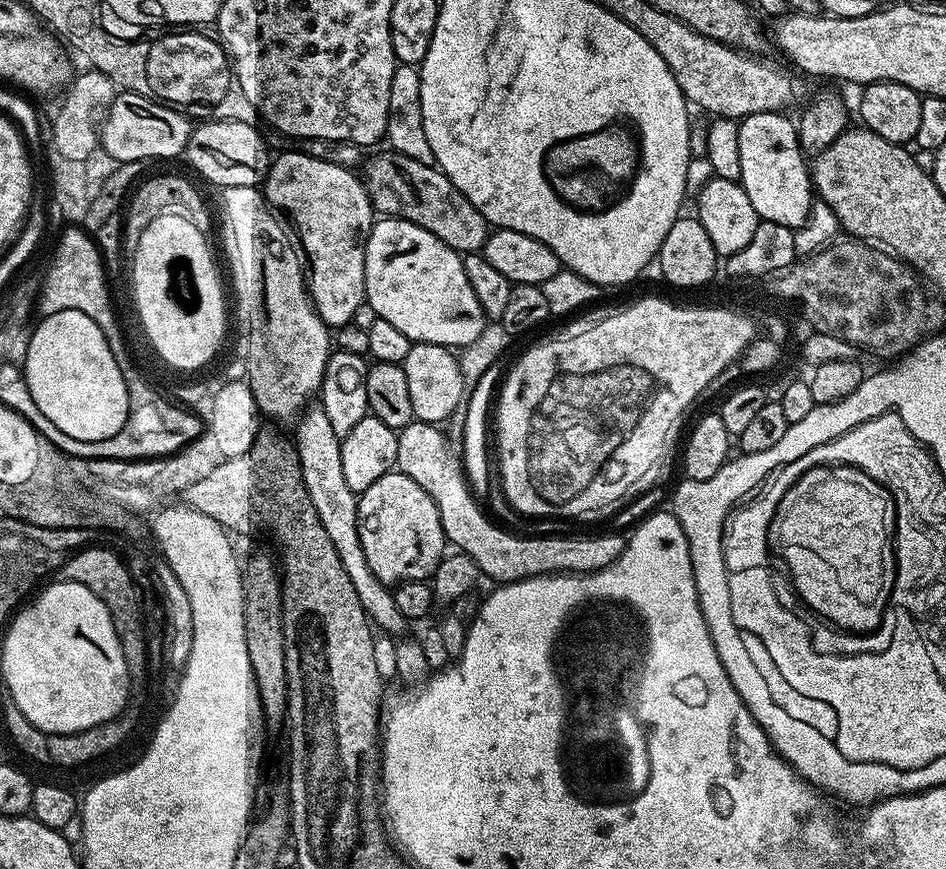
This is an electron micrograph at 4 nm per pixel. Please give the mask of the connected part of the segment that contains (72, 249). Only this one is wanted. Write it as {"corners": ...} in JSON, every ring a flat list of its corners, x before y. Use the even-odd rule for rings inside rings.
{"corners":[[68,226,60,236,60,245,48,264,48,273,42,276,40,283,38,312,41,317,54,314,58,310,82,310,94,322,98,322,98,330,106,338,110,346,110,354,120,356,120,360,131,360,133,353,124,356,130,350,130,344,124,341,120,333,120,324,116,321,116,312,112,309,112,300,108,297,108,280,104,277,104,260,96,249,91,235,83,227]]}

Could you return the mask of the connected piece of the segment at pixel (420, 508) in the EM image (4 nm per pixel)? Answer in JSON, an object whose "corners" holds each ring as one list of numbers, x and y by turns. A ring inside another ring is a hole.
{"corners":[[388,472,357,499,358,538,370,570,387,586,406,580,427,581,446,555,442,517,434,498,406,474]]}

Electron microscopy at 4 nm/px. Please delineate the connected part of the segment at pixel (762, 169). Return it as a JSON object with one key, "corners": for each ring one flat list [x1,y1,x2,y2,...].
{"corners":[[763,112,750,114,739,121,738,158,742,162,742,170,738,182,746,190,746,198,750,198,750,203,761,220,778,222,778,226,795,230,802,227,808,221,808,215,812,213,814,189,810,164,800,146,797,125,793,121,791,124,786,117,787,115,778,112]]}

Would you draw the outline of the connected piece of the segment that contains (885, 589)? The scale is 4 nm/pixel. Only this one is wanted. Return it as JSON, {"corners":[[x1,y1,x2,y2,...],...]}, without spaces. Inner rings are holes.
{"corners":[[823,464,802,474,802,478,798,478,788,486,782,502,778,502,778,510,774,514,774,518,768,523,768,546,771,555,773,557,780,556,781,562,788,567,797,594,822,619,829,620,830,623,837,624,840,628,845,628,844,632,848,634,871,634,879,628,880,621,884,619,884,609,888,607,888,598,892,594,892,587,896,581,896,507,892,495,877,480,870,478,870,474,845,464]]}

